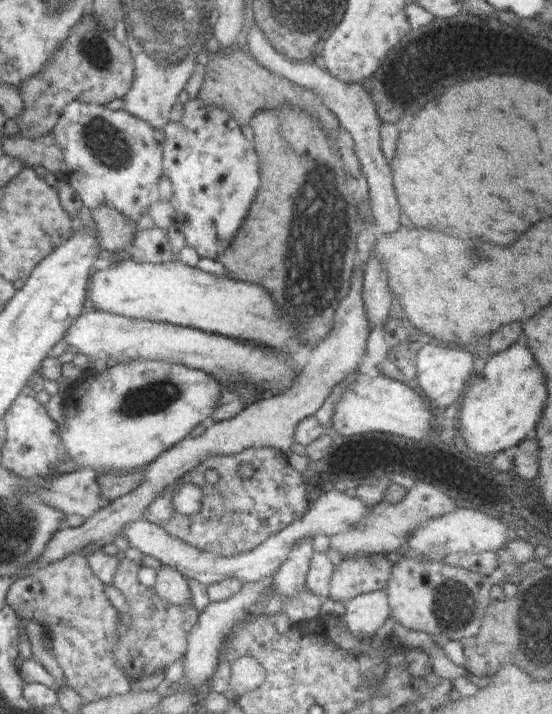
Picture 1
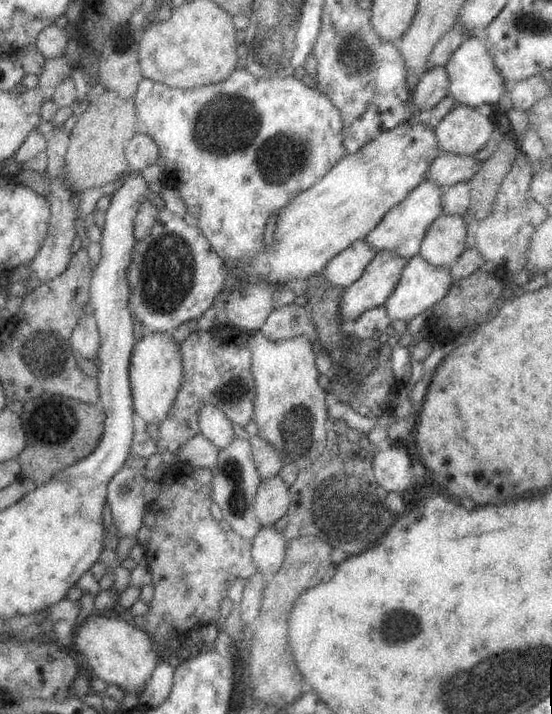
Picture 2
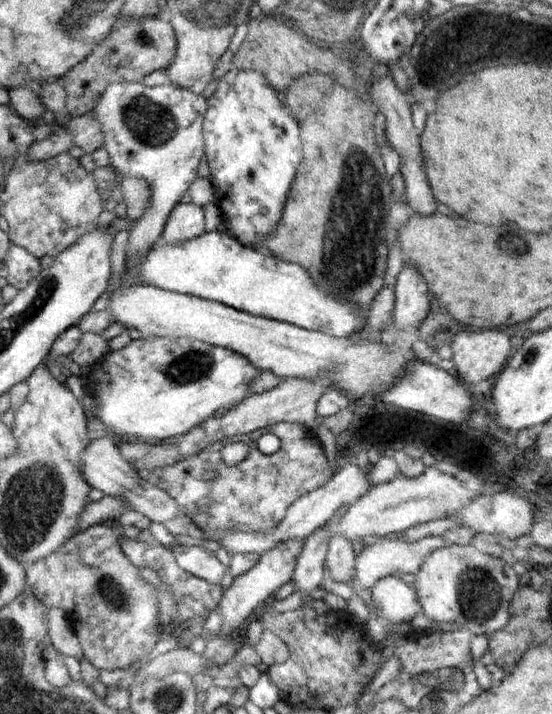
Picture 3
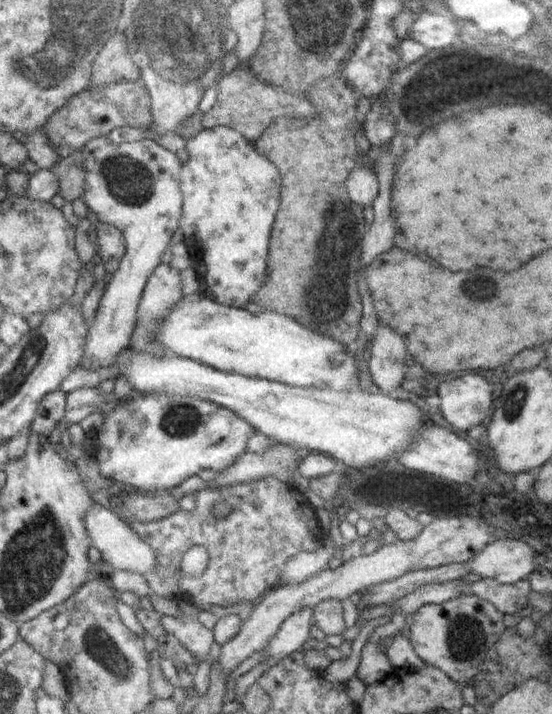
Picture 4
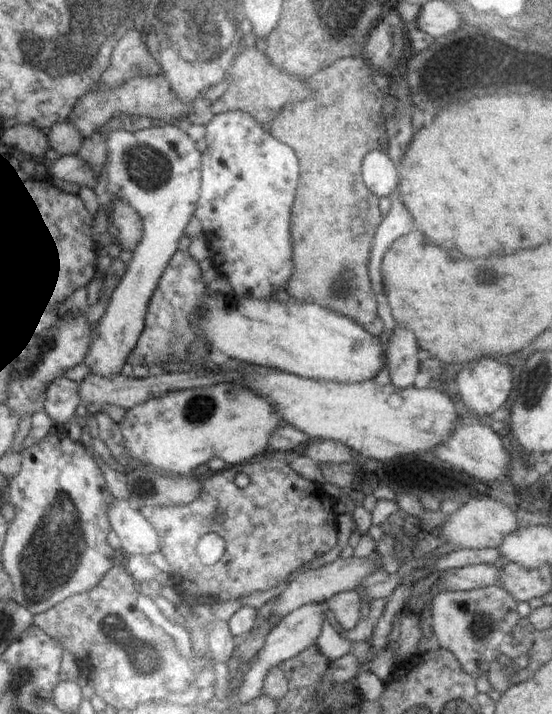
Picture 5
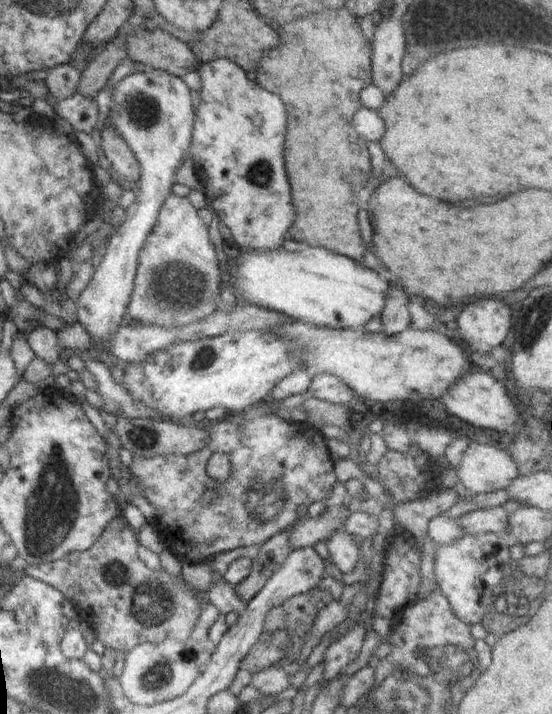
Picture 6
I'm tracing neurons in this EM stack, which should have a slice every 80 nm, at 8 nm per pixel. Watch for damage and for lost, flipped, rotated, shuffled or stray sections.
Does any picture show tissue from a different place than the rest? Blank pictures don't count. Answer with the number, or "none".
2

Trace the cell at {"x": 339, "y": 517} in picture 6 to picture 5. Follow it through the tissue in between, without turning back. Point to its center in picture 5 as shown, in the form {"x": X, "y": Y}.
{"x": 318, "y": 586}

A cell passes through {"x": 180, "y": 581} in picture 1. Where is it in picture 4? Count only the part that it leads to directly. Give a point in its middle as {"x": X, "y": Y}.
{"x": 190, "y": 632}

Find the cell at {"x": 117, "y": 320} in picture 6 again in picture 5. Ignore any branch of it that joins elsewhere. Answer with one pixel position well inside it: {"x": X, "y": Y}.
{"x": 157, "y": 170}

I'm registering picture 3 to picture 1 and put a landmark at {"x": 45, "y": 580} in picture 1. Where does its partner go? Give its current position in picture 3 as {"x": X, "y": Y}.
{"x": 63, "y": 558}

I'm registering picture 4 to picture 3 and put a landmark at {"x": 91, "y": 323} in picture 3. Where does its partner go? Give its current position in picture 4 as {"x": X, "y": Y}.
{"x": 78, "y": 381}

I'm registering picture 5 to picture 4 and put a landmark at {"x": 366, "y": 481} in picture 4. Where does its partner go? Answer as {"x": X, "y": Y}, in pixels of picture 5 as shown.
{"x": 381, "y": 469}

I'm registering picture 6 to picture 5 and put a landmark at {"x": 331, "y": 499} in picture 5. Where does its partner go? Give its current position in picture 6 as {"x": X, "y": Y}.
{"x": 327, "y": 439}

